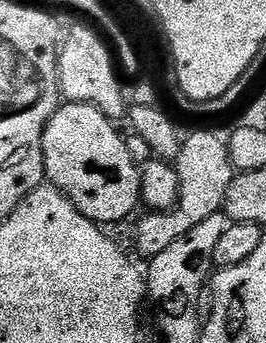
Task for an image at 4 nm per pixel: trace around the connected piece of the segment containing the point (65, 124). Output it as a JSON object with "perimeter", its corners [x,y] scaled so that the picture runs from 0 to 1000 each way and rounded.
{"perimeter":[[[248,297],[203,329],[203,341],[173,359],[173,376],[158,394],[158,446],[165,449],[165,472],[173,475],[173,525],[199,545],[222,548],[335,641],[350,641],[372,659],[414,659],[398,653],[429,653],[440,641],[459,641],[470,630],[496,627],[504,603],[523,603],[530,586],[530,507],[523,481],[496,472],[496,449],[481,449],[481,426],[474,423],[462,388],[444,388],[429,373],[440,370],[368,315],[350,315],[338,303],[267,303]]]}

